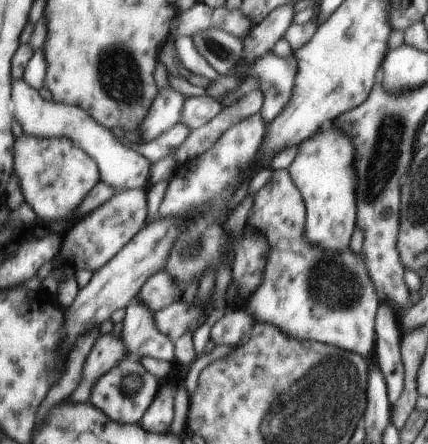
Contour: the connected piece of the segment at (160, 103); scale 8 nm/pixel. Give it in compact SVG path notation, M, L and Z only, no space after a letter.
M173 86L169 87L169 89L161 89L161 97L157 97L145 118L145 123L141 125L141 134L133 136L132 140L151 143L151 140L159 139L163 133L169 133L182 121L184 105L188 97L175 91Z

